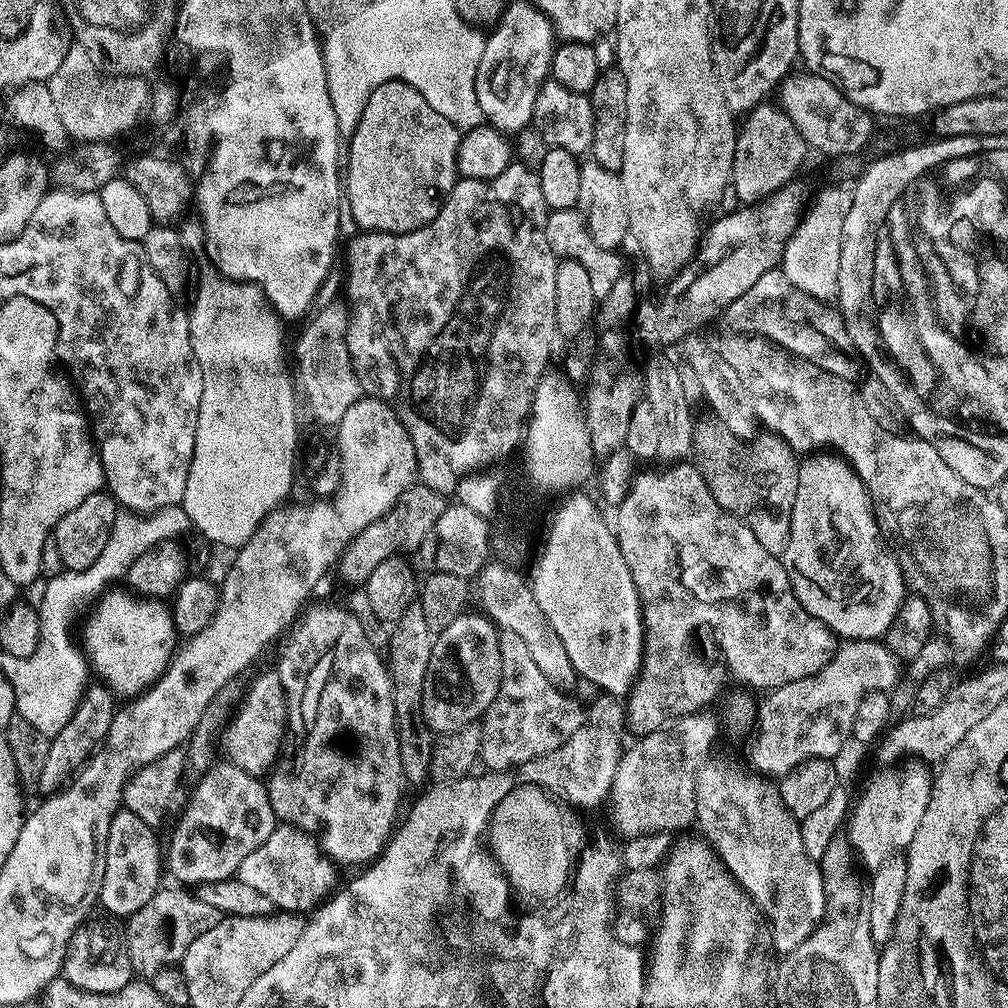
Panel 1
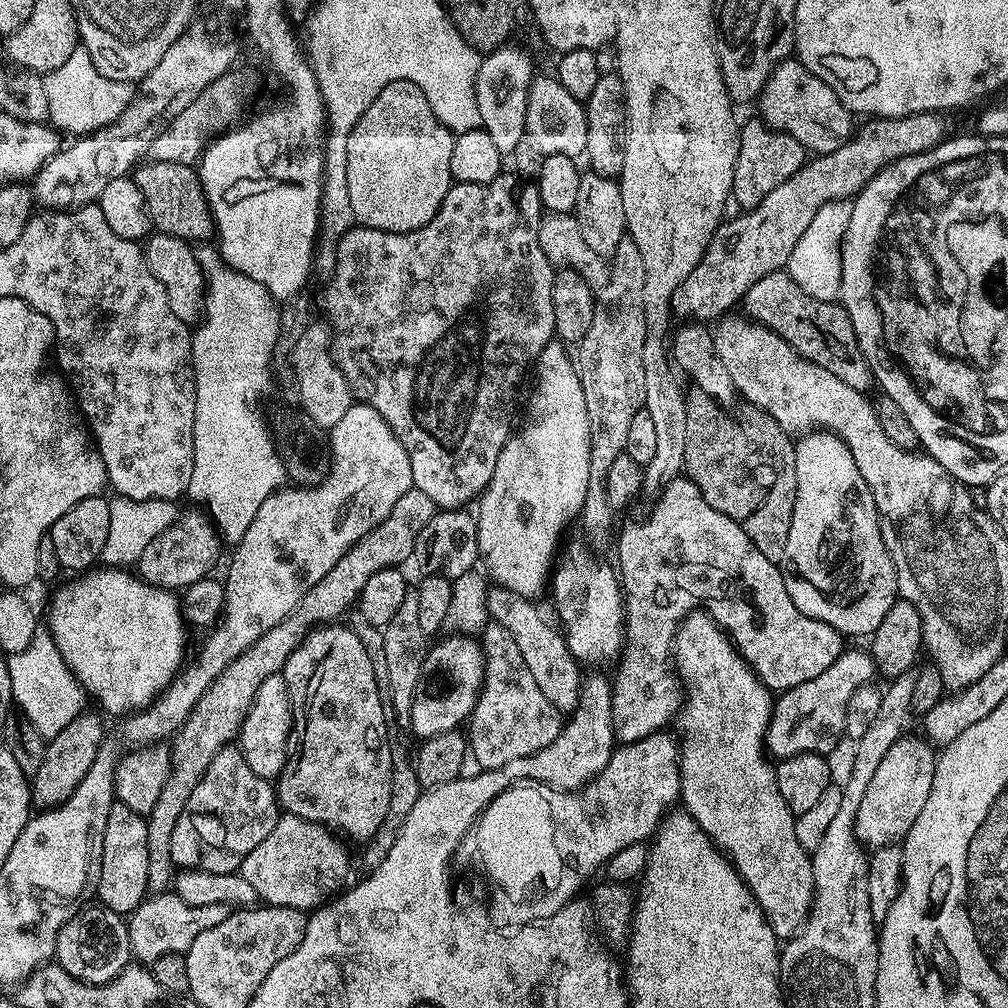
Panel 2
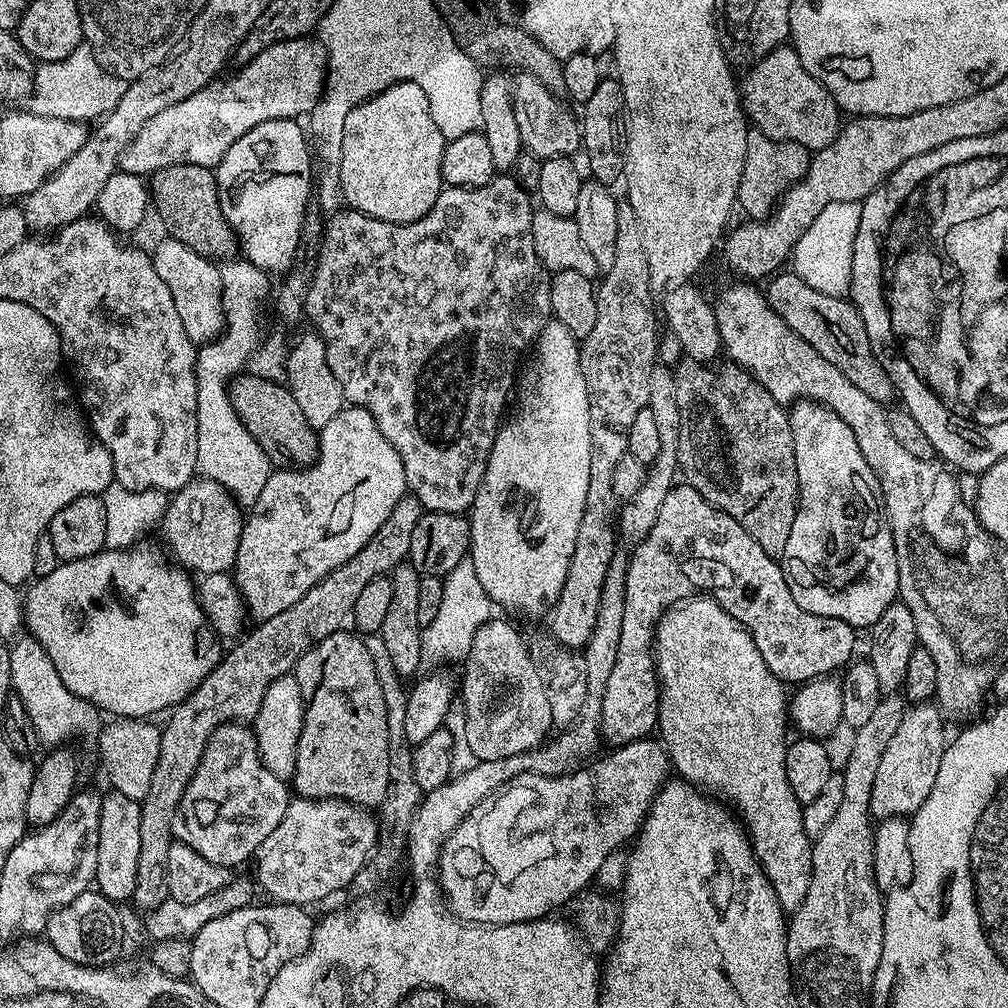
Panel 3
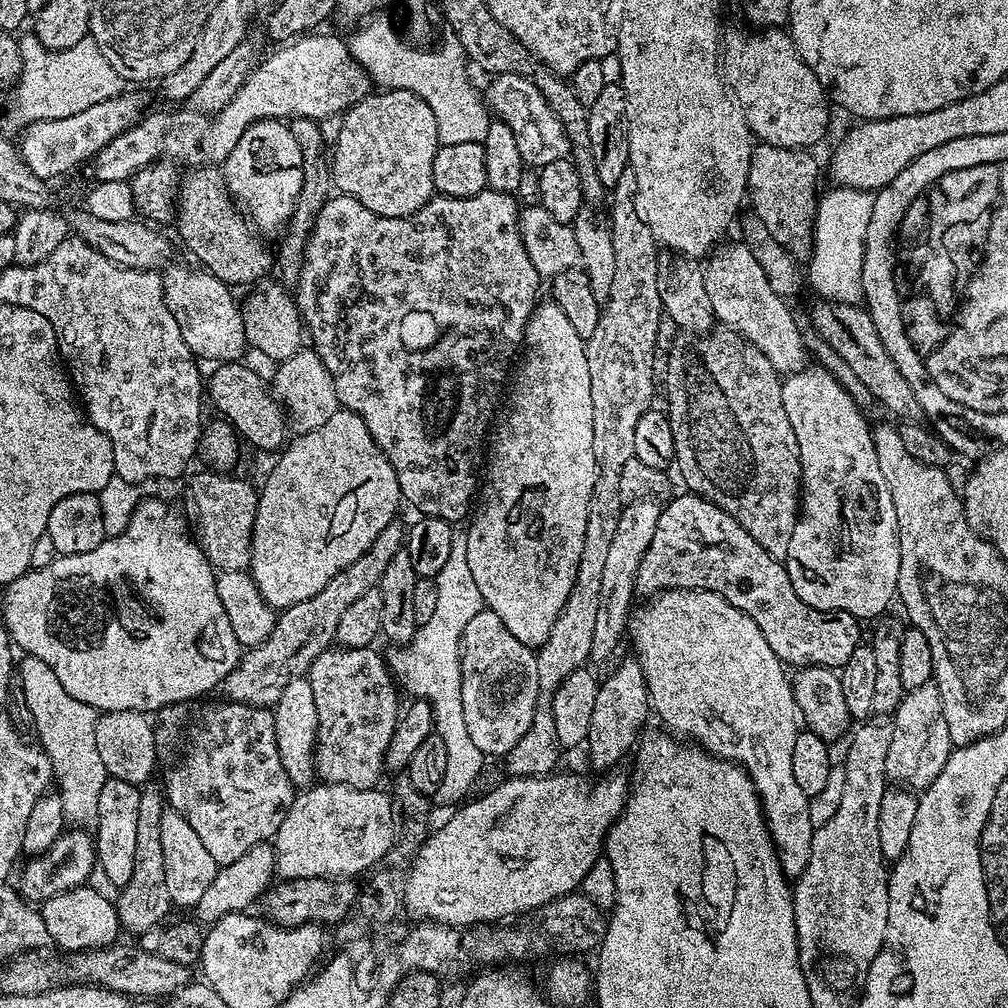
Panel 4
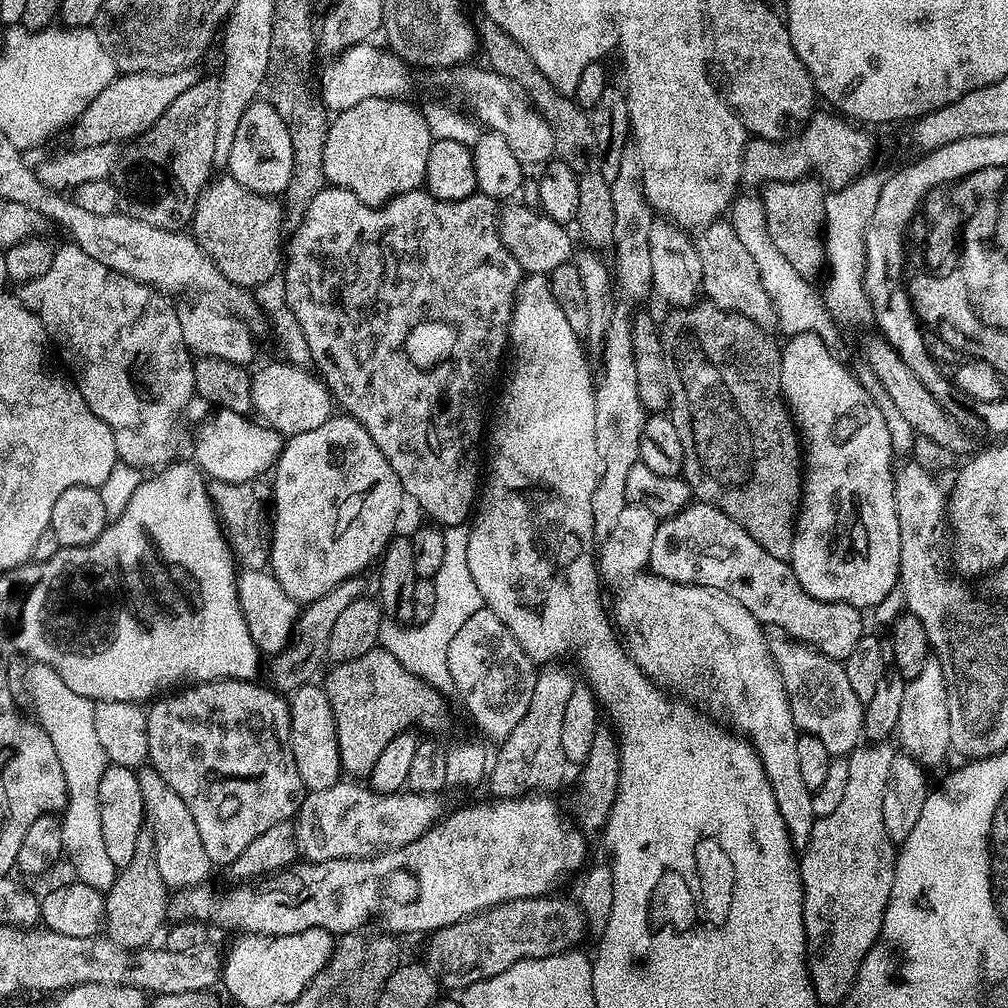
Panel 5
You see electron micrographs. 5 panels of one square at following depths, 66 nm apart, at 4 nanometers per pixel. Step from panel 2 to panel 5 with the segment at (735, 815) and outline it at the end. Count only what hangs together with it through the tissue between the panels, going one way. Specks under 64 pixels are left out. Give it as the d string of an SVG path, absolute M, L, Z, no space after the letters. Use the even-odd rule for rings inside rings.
M635 576L619 592L620 601L616 604L616 612L614 608L614 624L630 659L665 692L676 698L687 698L717 721L728 720L729 729L750 741L766 770L766 778L770 778L770 786L774 790L778 810L788 827L793 849L805 848L817 817L811 805L813 789L802 782L796 741L798 729L790 710L788 695L782 686L780 672L772 658L770 642L768 644L764 638L765 629L760 621L754 618L754 614L750 614L750 610L746 610L746 606L742 606L742 602L738 602L738 598L730 598L730 594L720 592L717 588L679 584L661 576Z

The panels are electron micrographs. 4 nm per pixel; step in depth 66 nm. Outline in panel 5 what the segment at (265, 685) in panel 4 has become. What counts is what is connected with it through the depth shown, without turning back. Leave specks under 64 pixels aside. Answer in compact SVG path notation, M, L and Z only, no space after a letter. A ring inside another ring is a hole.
M351 576L349 580L344 580L334 590L322 594L322 598L311 600L303 605L300 615L296 621L296 626L292 630L291 643L281 651L273 655L270 666L271 685L282 694L295 691L301 684L307 684L313 679L312 676L320 667L325 667L324 660L328 656L328 643L330 634L334 630L337 618L342 615L342 610L350 606L359 596L365 595L363 579L360 576ZM324 664L324 665L323 665Z

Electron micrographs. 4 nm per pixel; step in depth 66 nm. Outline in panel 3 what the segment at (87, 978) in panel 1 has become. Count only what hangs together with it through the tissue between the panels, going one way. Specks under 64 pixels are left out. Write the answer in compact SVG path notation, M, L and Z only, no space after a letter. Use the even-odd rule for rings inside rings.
M89 890L78 894L74 902L62 906L48 920L46 929L46 939L49 944L66 958L75 964L84 964L88 968L102 968L105 966L115 965L115 960L119 958L120 951L124 948L124 924L120 921L120 912L115 903L106 899L99 890Z

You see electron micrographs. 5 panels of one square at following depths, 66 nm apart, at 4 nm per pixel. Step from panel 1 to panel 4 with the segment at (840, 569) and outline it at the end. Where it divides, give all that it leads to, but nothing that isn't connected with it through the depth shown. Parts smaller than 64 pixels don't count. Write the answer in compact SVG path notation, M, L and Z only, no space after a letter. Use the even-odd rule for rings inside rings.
M805 366L798 372L783 377L782 406L786 406L786 414L790 418L790 426L794 426L794 438L798 438L800 447L800 511L796 517L794 535L790 538L790 550L786 550L783 560L785 570L790 574L790 582L794 586L794 594L806 602L806 606L817 608L823 612L845 612L855 616L861 622L875 621L889 611L888 603L896 596L898 586L898 566L900 565L900 543L898 542L898 514L894 514L894 498L890 498L890 486L886 478L882 478L882 466L878 466L878 454L872 441L873 425L868 425L865 413L856 404L854 398L844 389L831 372L821 366Z

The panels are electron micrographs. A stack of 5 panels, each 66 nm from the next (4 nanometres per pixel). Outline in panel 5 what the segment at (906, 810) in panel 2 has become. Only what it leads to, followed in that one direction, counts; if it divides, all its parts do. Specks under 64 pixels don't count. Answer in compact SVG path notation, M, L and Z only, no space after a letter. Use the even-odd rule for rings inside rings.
M934 658L922 662L922 670L918 670L918 675L905 683L904 693L902 694L902 710L898 713L898 726L895 735L900 736L901 745L899 744L899 747L907 755L913 756L922 766L936 764L944 755L949 755L952 747L950 742L950 706L946 698L946 682L942 674L942 666Z

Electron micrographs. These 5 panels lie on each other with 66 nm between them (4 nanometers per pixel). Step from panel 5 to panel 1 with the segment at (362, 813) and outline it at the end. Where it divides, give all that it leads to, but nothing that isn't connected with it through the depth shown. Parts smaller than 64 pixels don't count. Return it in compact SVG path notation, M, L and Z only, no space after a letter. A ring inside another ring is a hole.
M280 824L258 850L254 850L249 857L243 860L238 879L246 886L251 886L253 890L258 890L258 894L270 898L270 902L277 909L293 914L308 914L323 904L329 893L337 887L335 870L338 870L337 865L324 855L313 835L295 825Z

